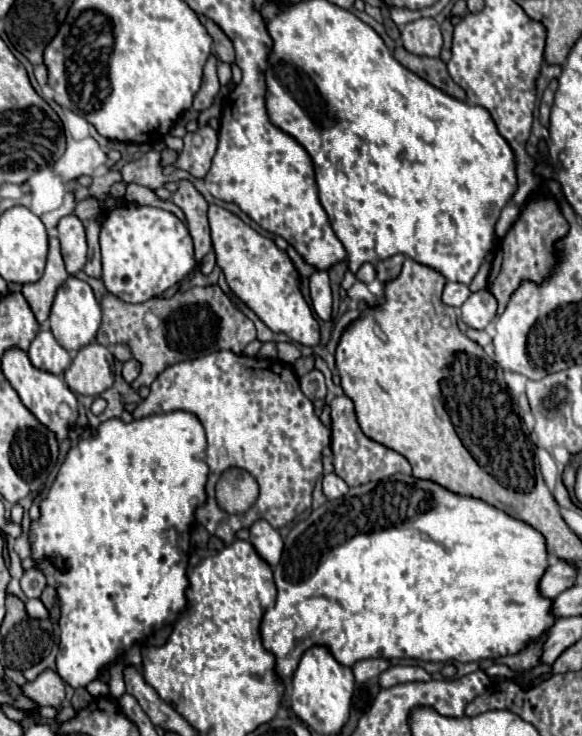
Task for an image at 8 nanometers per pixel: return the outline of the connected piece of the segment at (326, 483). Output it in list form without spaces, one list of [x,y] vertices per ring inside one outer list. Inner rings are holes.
[[[329,473],[329,475],[323,477],[323,493],[329,501],[343,497],[347,491],[349,491],[347,483],[341,477],[337,477],[335,473]]]

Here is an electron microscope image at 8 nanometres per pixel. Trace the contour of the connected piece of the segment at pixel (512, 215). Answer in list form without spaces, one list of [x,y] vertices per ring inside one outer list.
[[[510,203],[503,208],[495,225],[495,233],[499,238],[503,238],[507,234],[507,231],[509,231],[517,220],[521,209],[522,206]]]

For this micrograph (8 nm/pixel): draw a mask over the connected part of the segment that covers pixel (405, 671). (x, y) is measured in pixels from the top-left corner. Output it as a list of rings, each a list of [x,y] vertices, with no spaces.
[[[417,665],[391,666],[379,675],[379,685],[383,689],[399,685],[399,683],[409,683],[409,681],[431,681],[431,675]]]

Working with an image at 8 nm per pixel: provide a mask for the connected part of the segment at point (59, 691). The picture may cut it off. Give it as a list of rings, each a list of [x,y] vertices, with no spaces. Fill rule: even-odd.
[[[47,669],[43,671],[35,681],[27,683],[23,687],[23,691],[27,693],[27,697],[31,697],[33,701],[37,701],[39,705],[51,705],[51,707],[59,707],[61,701],[65,699],[65,683],[63,679]]]

